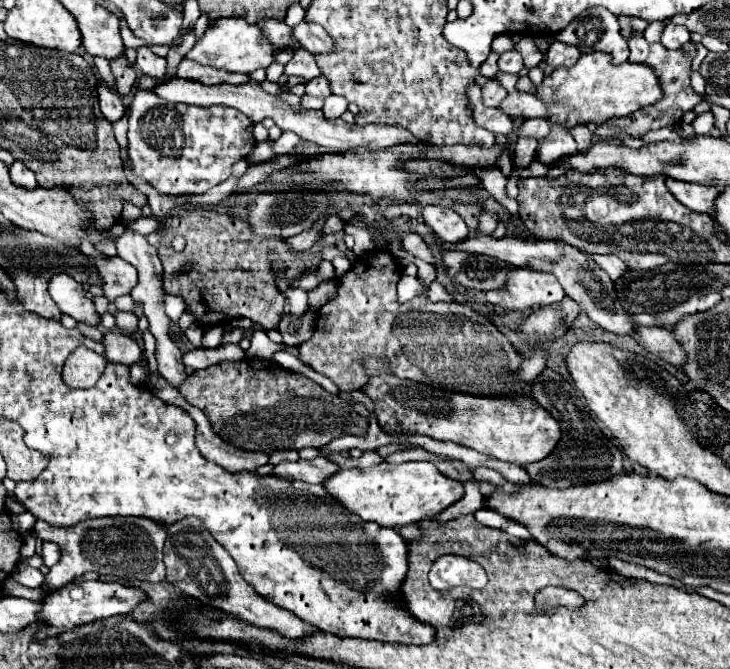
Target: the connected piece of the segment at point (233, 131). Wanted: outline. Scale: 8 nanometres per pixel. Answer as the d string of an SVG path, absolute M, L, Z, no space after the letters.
M136 90L130 102L128 114L128 154L132 160L132 168L138 176L142 176L152 188L164 194L202 194L212 186L224 182L230 176L232 166L250 154L254 148L252 136L252 120L244 116L240 110L224 105L199 107L188 104L176 104L174 108L164 108L158 112L158 96L152 90Z

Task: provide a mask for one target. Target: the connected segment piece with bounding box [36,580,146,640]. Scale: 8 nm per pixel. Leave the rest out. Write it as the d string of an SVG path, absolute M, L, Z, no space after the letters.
M70 582L62 586L60 590L52 592L44 602L42 602L42 612L40 612L40 622L46 624L46 630L40 630L36 634L38 640L48 638L48 636L60 636L68 630L74 630L78 626L104 620L116 614L128 614L132 612L142 600L146 600L146 594L140 588L128 588L118 582Z

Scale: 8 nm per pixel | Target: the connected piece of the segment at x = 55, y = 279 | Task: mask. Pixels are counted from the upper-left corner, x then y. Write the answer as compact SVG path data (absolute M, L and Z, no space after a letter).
M54 274L50 280L50 296L60 312L72 316L76 322L84 322L88 326L100 324L100 314L96 312L94 302L84 296L82 284L78 284L72 276Z

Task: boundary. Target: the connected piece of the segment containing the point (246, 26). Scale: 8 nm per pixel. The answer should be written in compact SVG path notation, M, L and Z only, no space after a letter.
M220 18L214 20L210 28L206 28L206 34L202 40L196 42L196 46L186 54L186 58L200 62L204 66L214 66L228 72L254 72L258 68L268 68L274 62L274 54L284 48L278 48L266 40L258 24L250 24L242 18Z

